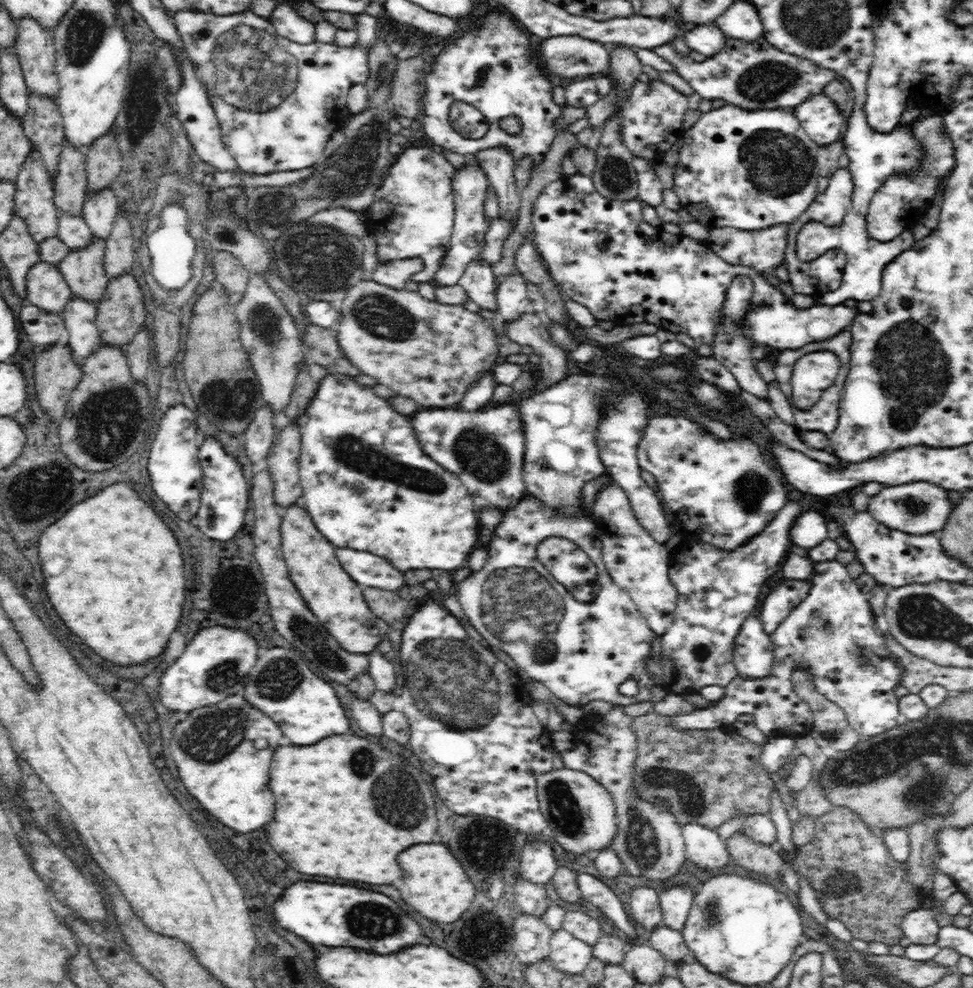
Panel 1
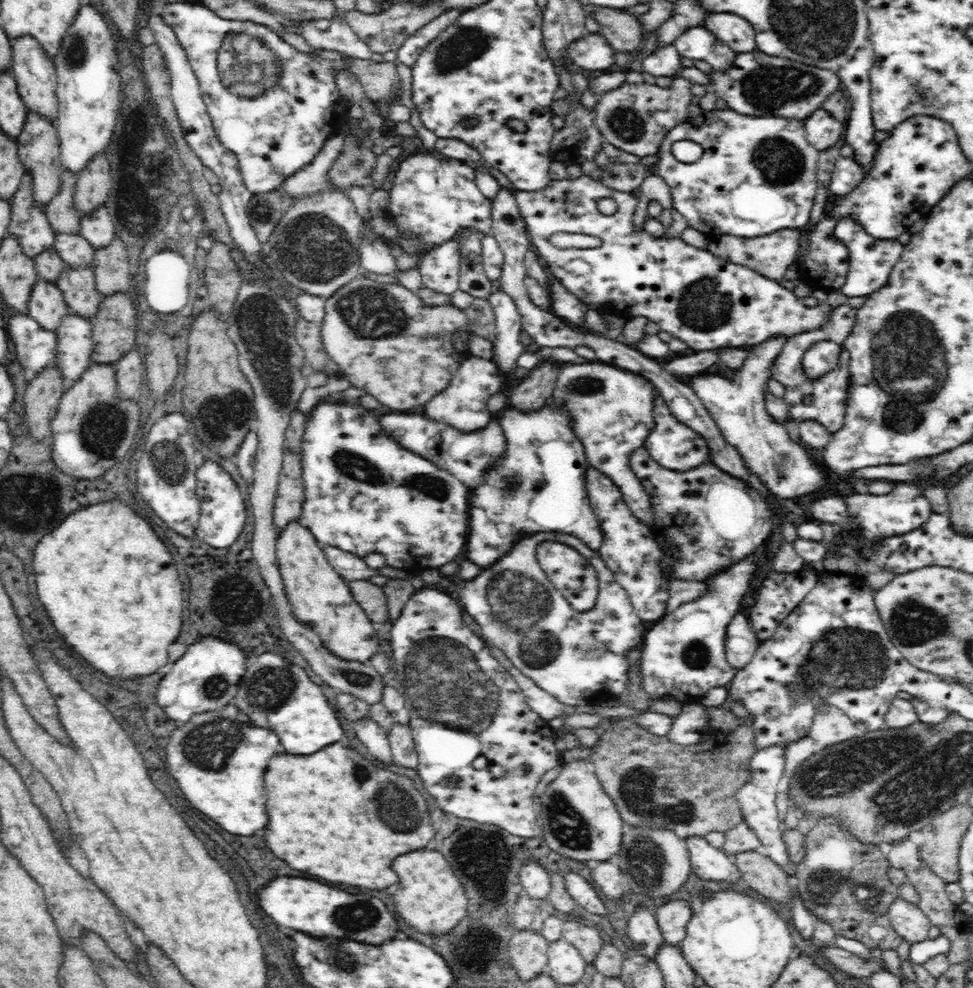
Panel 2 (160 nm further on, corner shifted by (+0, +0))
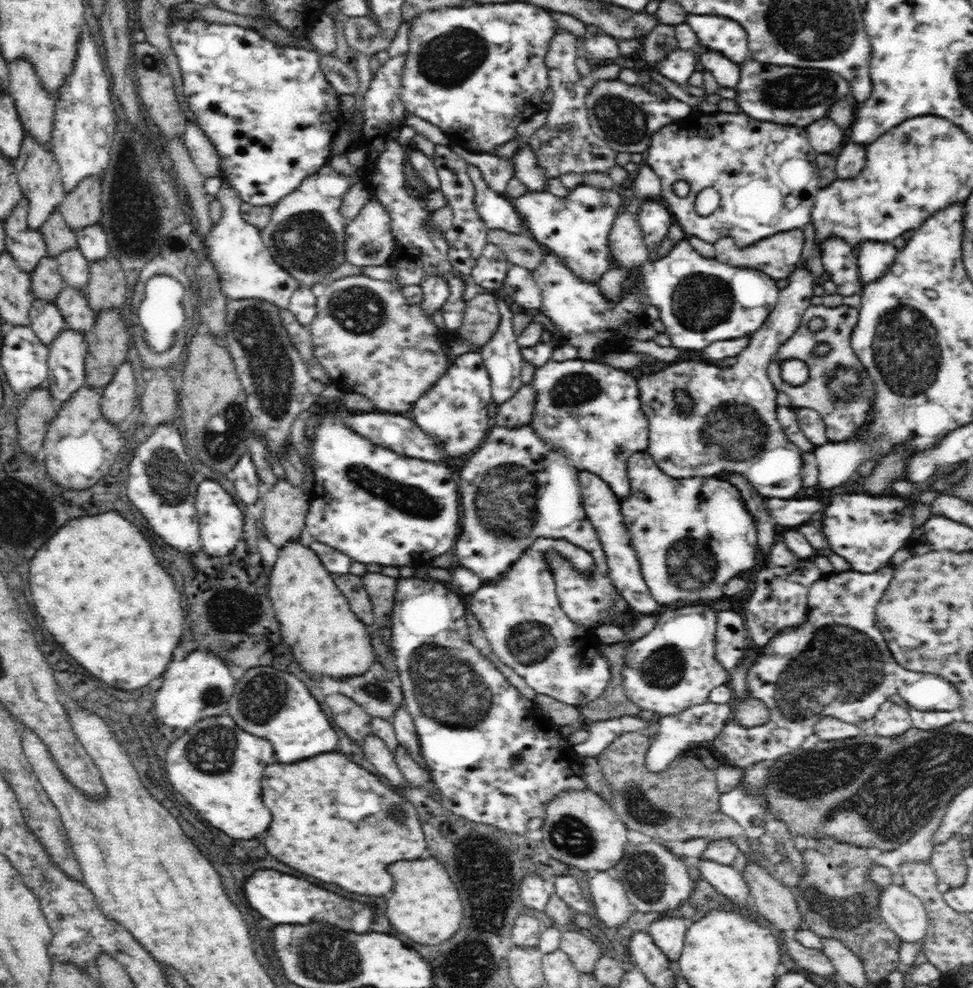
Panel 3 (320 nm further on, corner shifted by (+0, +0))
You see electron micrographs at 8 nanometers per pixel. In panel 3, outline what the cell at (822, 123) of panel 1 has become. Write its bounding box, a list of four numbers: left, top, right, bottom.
[805,117,844,153]

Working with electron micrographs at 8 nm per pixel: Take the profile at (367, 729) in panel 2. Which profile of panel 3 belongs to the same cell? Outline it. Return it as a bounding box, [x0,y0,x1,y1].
[361,734,408,788]

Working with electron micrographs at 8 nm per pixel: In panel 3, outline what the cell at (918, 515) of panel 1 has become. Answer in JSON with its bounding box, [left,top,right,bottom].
[820,493,912,574]

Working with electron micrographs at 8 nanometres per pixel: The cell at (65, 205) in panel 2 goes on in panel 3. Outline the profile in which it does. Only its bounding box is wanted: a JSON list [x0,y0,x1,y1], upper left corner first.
[39,209,77,258]

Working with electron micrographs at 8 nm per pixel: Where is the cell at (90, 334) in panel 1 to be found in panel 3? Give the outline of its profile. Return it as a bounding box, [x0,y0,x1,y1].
[45,327,88,406]

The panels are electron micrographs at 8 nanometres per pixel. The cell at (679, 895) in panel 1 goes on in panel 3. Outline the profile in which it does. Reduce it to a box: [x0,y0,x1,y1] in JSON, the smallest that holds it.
[648,915,688,965]

